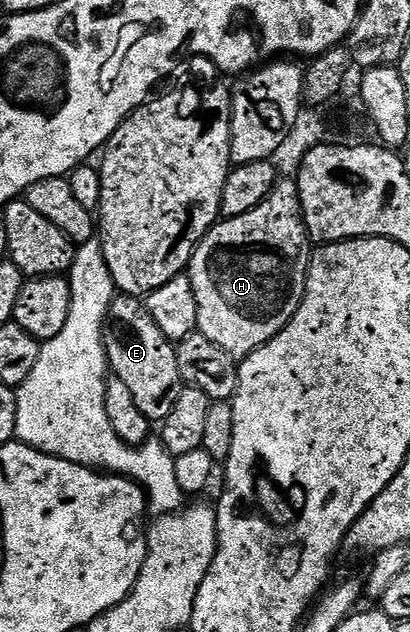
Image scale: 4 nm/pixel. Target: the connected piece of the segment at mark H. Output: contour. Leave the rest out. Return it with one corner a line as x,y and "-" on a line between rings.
281,179
269,198
247,215
218,220
210,229
189,261
187,276
195,291
197,304
197,332
207,335
215,347
223,347
234,359
250,357
259,347
279,335
283,327
301,305
305,297
305,277
309,273
311,238
305,231
305,216
301,214
301,200
296,180

